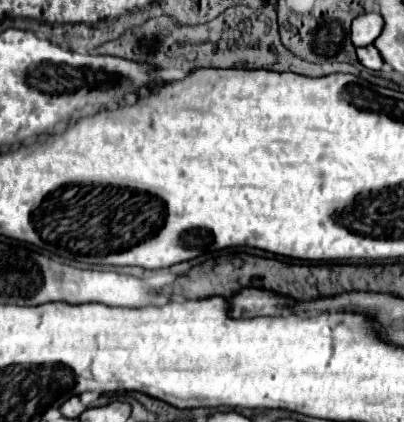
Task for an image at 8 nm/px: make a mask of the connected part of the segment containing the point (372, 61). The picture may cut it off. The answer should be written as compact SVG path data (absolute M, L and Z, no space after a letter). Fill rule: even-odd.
M370 45L370 47L358 47L356 51L358 51L358 59L360 59L360 63L364 67L368 67L372 71L380 71L382 69L384 63L382 63L382 57L380 57L380 53L378 53L378 49L374 45Z

